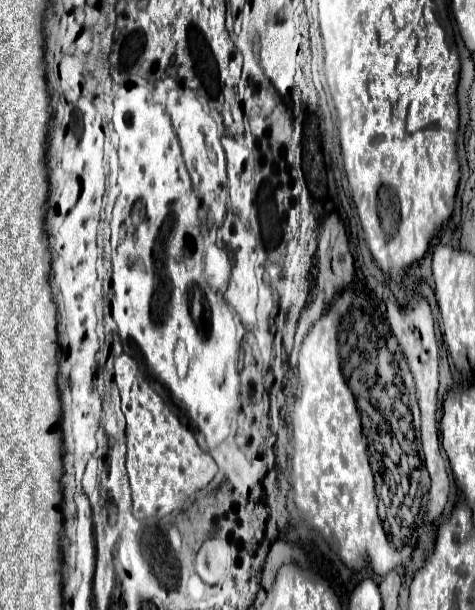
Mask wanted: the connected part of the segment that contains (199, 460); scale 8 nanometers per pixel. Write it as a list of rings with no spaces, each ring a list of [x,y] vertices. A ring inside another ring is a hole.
[[[144,378],[134,380],[132,388],[122,394],[122,412],[126,416],[126,468],[134,500],[134,518],[164,518],[180,508],[190,494],[210,484],[216,476],[216,462],[208,452],[200,450],[194,434],[180,424],[176,414],[172,414]]]

